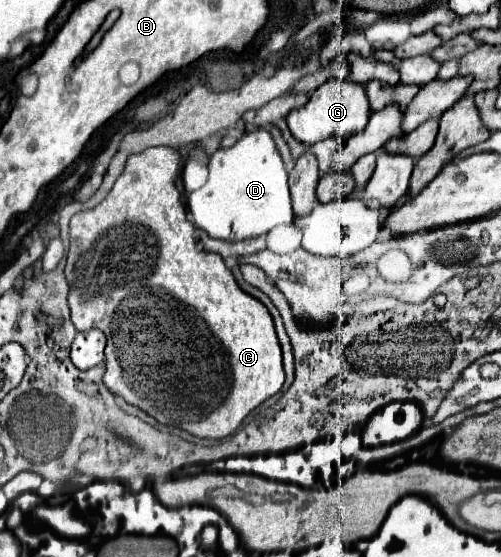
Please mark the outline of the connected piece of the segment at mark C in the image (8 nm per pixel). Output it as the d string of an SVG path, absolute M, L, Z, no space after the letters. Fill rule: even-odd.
M149 147L139 155L129 155L125 171L115 181L109 195L97 207L73 215L71 247L69 247L69 255L67 255L67 267L65 267L65 275L71 285L71 295L69 295L71 321L77 327L77 331L99 329L105 333L105 337L107 337L107 347L105 347L107 371L105 371L103 383L109 387L109 391L125 397L127 403L137 405L139 409L143 409L145 413L149 413L163 425L179 427L197 437L223 439L223 437L231 435L239 427L239 423L257 405L261 405L265 399L273 397L281 389L281 385L285 381L283 357L281 357L281 345L279 345L279 339L275 333L275 325L273 325L273 319L271 319L267 307L259 299L241 291L241 287L233 279L231 269L225 265L225 261L219 255L199 251L197 239L195 239L195 227L191 221L187 221L187 209L181 201L181 191L175 185L179 179L179 173L181 173L181 163L183 163L183 155L175 147Z

